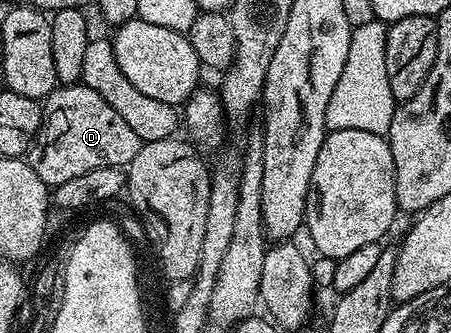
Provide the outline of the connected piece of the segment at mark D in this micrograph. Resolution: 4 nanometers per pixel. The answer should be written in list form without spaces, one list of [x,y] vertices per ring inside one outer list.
[[[83,82],[57,86],[56,89],[45,96],[42,101],[44,121],[36,132],[36,138],[32,141],[30,151],[26,159],[32,165],[32,169],[42,178],[42,182],[49,186],[55,186],[62,182],[70,182],[70,178],[78,178],[78,174],[87,174],[89,170],[98,170],[98,166],[114,166],[124,168],[139,152],[142,141],[130,125],[117,114],[110,102],[105,102],[95,90],[90,90]]]

